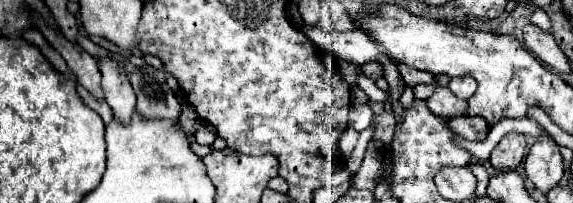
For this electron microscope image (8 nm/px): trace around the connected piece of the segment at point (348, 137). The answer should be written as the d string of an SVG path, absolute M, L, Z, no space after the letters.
M348 128L348 130L342 134L342 138L340 138L340 154L342 154L344 158L350 158L352 150L354 150L354 146L356 146L356 138L358 138L358 134L356 134L352 128Z

